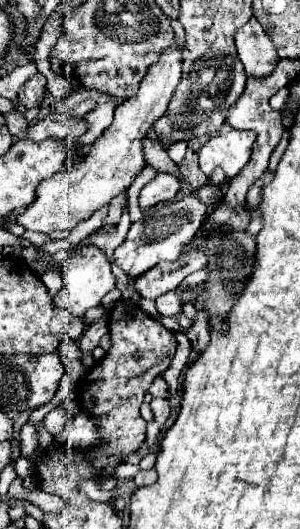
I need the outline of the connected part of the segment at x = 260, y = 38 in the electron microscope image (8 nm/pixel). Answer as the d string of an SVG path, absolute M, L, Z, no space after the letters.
M250 18L234 34L234 42L248 76L262 78L270 74L270 70L274 70L274 62L278 60L278 54L256 18Z

